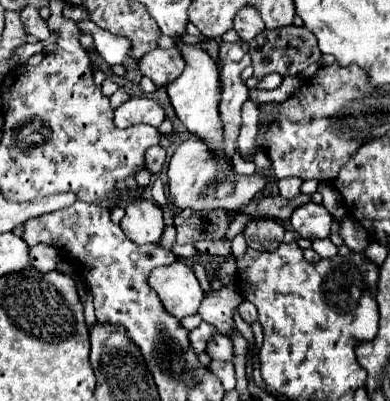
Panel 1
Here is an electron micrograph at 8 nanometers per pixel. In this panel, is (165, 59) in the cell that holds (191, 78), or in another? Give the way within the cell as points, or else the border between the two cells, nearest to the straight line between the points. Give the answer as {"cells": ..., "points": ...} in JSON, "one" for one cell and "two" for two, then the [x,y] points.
{"cells":"two","points":[[166,86],[169,82],[177,80],[181,70],[186,67],[185,57],[181,50],[176,47]]}

